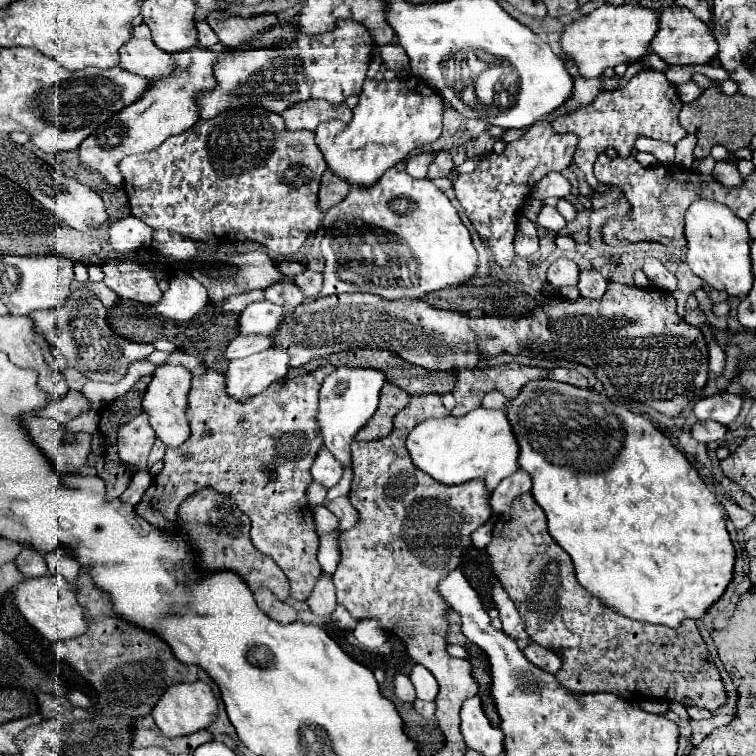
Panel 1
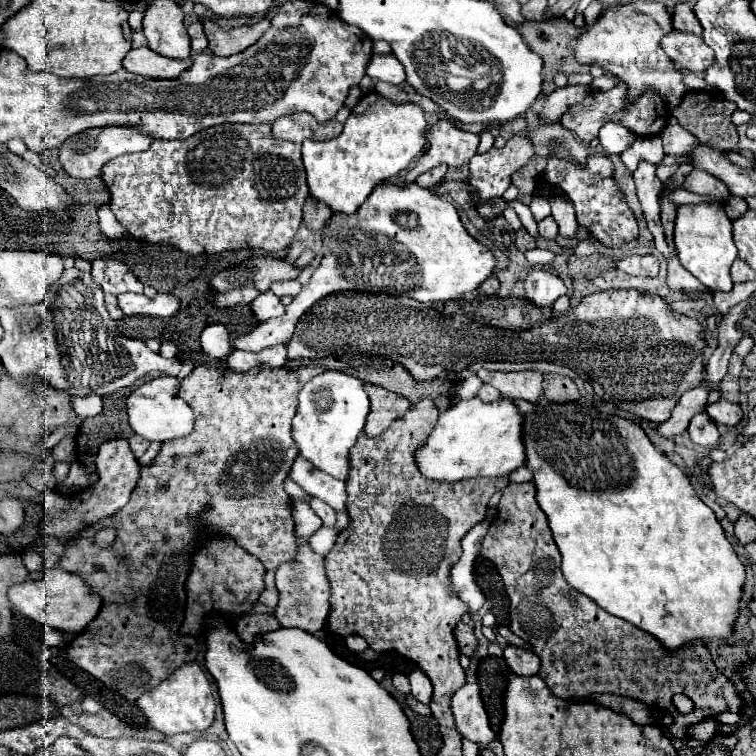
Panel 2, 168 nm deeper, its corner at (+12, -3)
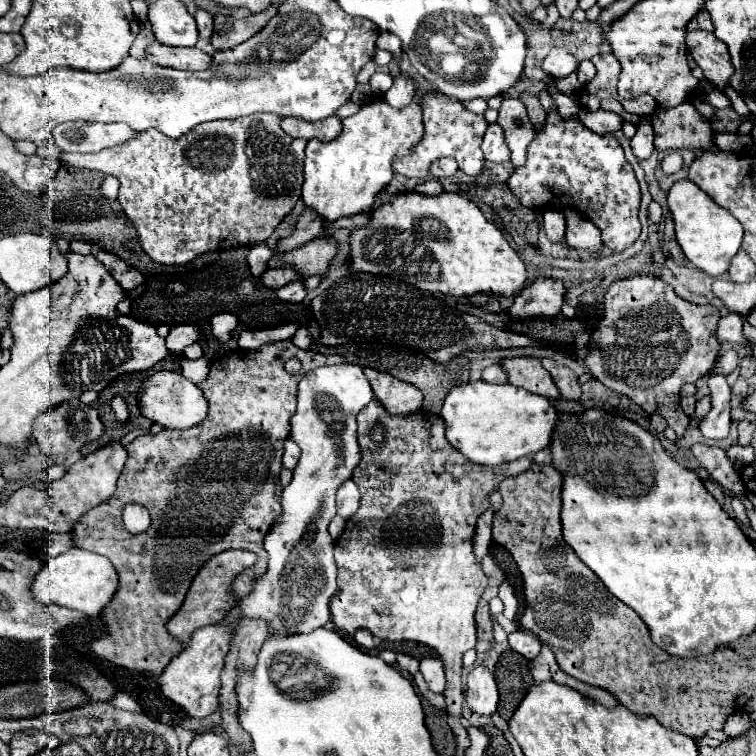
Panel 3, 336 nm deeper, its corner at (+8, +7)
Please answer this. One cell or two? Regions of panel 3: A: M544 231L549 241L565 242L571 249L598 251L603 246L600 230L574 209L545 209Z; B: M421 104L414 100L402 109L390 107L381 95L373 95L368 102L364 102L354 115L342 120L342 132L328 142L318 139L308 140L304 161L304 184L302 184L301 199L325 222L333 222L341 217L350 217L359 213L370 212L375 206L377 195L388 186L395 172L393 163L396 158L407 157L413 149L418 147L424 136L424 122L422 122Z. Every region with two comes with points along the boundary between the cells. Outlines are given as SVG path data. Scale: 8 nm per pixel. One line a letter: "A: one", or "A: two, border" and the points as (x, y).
A: two, border (563, 210), (565, 226), (565, 241)
B: one

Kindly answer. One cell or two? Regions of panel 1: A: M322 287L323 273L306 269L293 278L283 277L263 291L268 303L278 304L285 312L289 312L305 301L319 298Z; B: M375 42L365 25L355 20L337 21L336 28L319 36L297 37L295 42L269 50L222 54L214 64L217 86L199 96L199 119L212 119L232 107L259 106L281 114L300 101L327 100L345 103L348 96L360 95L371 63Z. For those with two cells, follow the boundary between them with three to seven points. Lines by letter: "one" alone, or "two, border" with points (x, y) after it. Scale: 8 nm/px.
A: two, border (291, 278), (299, 289), (306, 300)
B: one

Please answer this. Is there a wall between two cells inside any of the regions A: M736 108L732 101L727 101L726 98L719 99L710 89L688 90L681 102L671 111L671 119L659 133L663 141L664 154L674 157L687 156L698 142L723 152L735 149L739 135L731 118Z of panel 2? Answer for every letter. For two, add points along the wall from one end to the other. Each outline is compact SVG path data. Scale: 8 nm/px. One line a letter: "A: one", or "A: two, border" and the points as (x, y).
A: two, border (671, 118), (685, 128), (699, 141)

